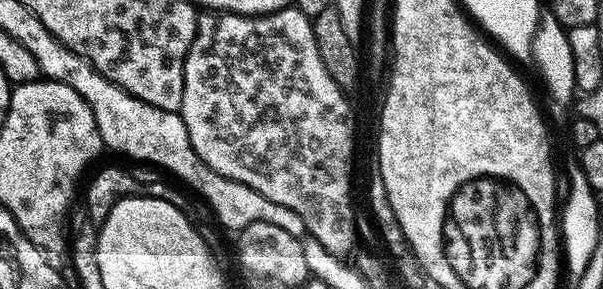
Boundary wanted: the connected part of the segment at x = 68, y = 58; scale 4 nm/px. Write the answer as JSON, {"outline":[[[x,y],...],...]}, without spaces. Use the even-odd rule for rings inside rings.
{"outline":[[[73,51],[63,53],[63,73],[50,73],[46,80],[73,87],[73,91],[77,91],[77,95],[89,103],[97,131],[108,150],[124,153],[135,161],[148,161],[151,165],[168,169],[173,176],[180,177],[193,192],[203,196],[204,203],[215,212],[216,219],[225,228],[238,231],[254,221],[264,221],[281,227],[281,231],[289,231],[289,235],[297,238],[302,238],[307,233],[305,223],[297,211],[289,211],[289,207],[281,207],[281,203],[265,199],[263,193],[253,191],[206,165],[197,151],[193,151],[193,143],[189,143],[189,131],[185,131],[185,123],[178,113],[161,111],[161,107],[153,107],[129,95],[102,77],[93,65]]]}

